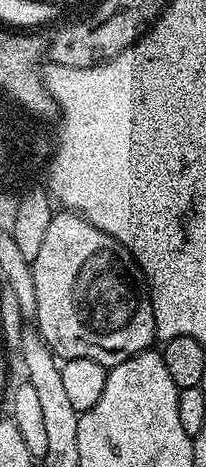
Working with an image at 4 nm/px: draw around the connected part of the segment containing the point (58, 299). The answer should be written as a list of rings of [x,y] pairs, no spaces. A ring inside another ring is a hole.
[[[72,211],[54,212],[39,255],[31,262],[35,279],[36,332],[58,358],[95,359],[112,367],[154,344],[157,328],[145,274],[133,256],[111,235]]]

